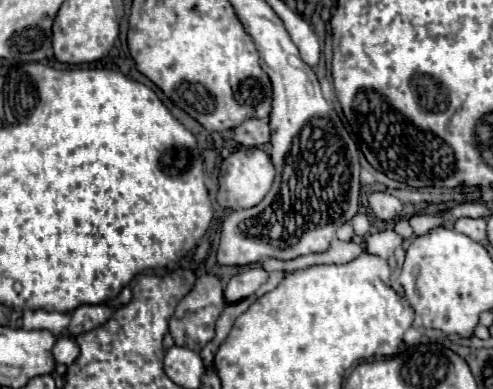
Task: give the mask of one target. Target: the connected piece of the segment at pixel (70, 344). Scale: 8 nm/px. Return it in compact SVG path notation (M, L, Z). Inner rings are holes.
M62 334L58 340L56 340L56 344L54 344L54 348L50 350L52 352L52 358L58 362L58 364L72 364L74 360L76 360L76 356L80 354L80 348L76 346L76 342L74 342L74 338L72 336L68 336L68 334Z

